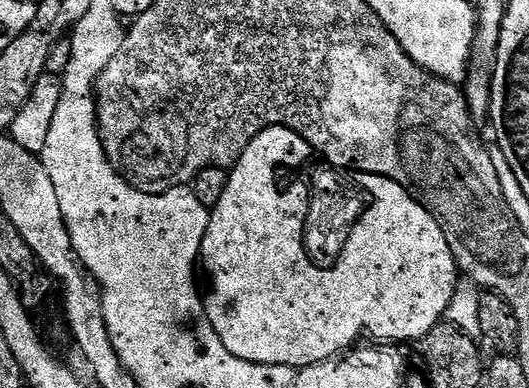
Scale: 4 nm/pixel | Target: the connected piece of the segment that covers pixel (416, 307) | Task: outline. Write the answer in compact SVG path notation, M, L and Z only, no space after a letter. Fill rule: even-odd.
M273 126L264 128L248 144L248 148L240 156L240 160L229 171L230 179L228 188L224 188L224 196L220 196L220 204L216 204L210 210L210 223L206 229L206 235L202 241L202 252L200 255L201 265L206 265L206 270L210 273L210 291L205 291L204 305L206 307L206 319L212 324L216 336L224 340L224 348L232 352L232 356L240 356L240 360L248 360L256 364L280 364L281 366L293 366L301 368L320 364L329 358L335 358L353 347L354 342L361 334L371 334L374 338L383 338L383 343L398 344L394 342L414 342L426 337L432 328L438 325L447 317L446 309L450 306L450 301L454 298L454 293L458 290L458 278L460 271L456 260L452 256L452 248L448 248L448 240L440 228L437 220L423 208L421 202L407 187L400 185L396 180L391 182L381 182L378 175L367 175L370 187L374 189L374 194L378 194L378 206L374 210L364 212L364 216L358 224L358 230L354 230L350 250L346 253L346 262L342 262L342 270L334 270L334 274L318 274L318 270L310 270L310 262L302 258L302 253L296 248L296 228L298 227L298 212L300 209L300 199L298 192L292 192L288 196L278 194L274 187L274 166L279 166L285 162L295 162L306 158L306 137L298 134L287 126Z

